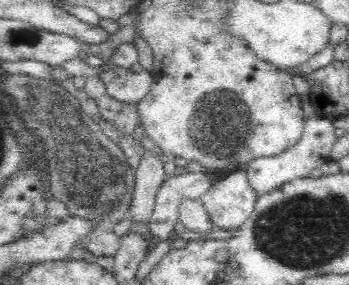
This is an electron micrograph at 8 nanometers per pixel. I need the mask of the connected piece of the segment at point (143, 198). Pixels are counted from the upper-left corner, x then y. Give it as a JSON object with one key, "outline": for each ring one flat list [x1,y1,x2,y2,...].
{"outline":[[146,151,136,169,134,196,128,219,135,223,150,223,158,187,166,178,163,162]]}

